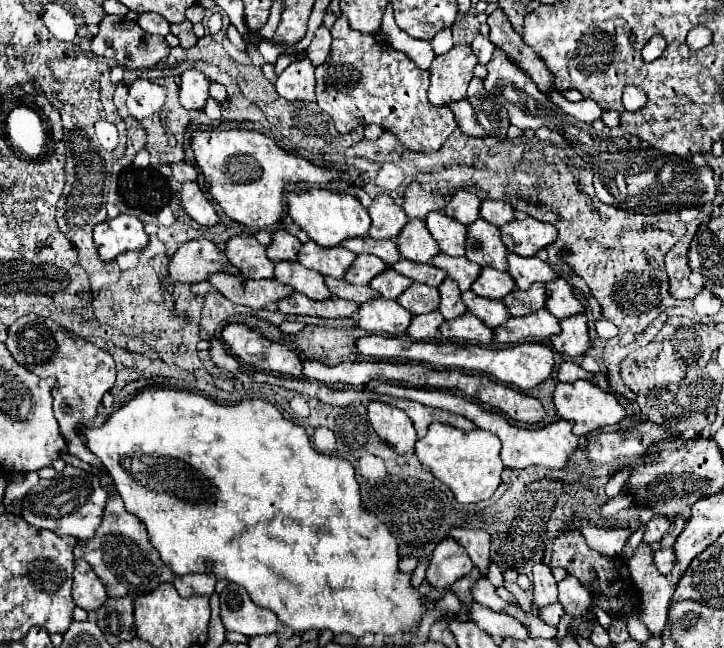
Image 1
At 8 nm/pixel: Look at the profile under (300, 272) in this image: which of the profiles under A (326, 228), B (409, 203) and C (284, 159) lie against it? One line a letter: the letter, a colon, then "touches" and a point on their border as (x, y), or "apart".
A: apart
B: apart
C: apart

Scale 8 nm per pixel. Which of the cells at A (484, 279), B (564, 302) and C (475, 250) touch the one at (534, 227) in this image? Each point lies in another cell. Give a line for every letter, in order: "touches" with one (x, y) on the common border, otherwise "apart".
A: apart
B: apart
C: touches (503, 241)

